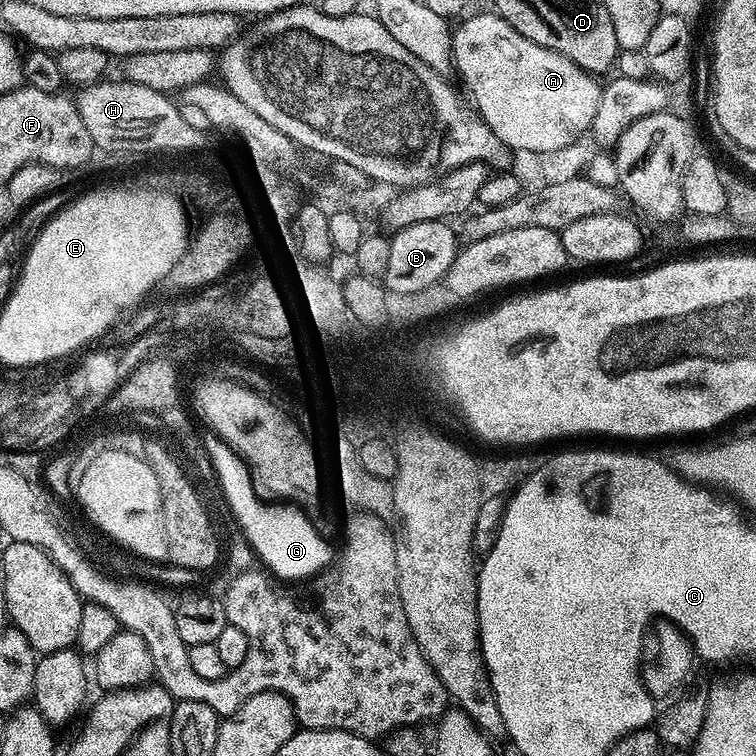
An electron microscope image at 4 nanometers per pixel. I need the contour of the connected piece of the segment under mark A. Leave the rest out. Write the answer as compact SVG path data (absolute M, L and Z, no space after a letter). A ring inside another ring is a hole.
M495 11L480 12L477 16L472 16L469 20L461 19L460 25L455 25L452 33L452 58L454 61L455 71L460 71L460 76L464 79L464 84L468 87L467 95L470 97L471 103L474 105L480 117L486 122L486 126L490 126L490 130L496 136L497 141L501 145L505 144L508 150L562 150L563 147L570 147L577 143L579 136L583 132L587 133L594 122L594 114L598 110L598 102L600 101L601 81L591 72L583 72L581 68L574 62L570 62L570 58L566 58L562 54L558 54L554 50L546 50L542 46L538 46L534 42L530 42L530 38L526 38L522 34L518 34L518 30L514 30L514 26L510 26Z

